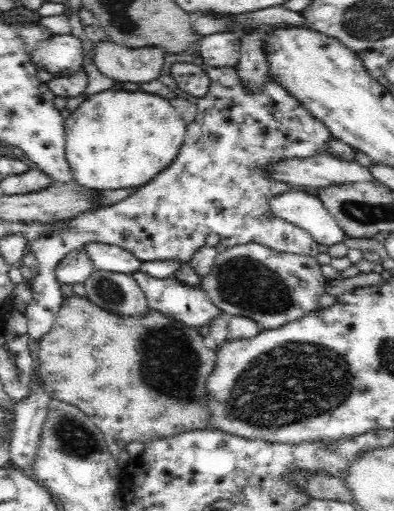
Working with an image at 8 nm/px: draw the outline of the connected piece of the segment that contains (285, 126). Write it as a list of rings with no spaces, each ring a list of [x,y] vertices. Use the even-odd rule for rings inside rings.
[[[189,51],[183,53],[170,53],[164,57],[162,70],[157,77],[161,83],[175,93],[178,98],[189,100],[197,107],[195,120],[186,124],[186,134],[177,157],[171,165],[158,173],[151,181],[140,186],[133,195],[126,197],[119,203],[105,206],[99,209],[85,211],[81,215],[75,215],[69,219],[55,221],[55,229],[49,235],[39,235],[33,239],[31,251],[38,261],[38,273],[32,279],[29,290],[32,292],[31,302],[25,315],[28,320],[28,336],[34,342],[41,341],[55,323],[61,305],[63,294],[56,282],[55,266],[68,255],[70,251],[88,243],[102,243],[119,246],[132,253],[139,261],[171,261],[188,262],[199,247],[205,245],[205,239],[211,233],[217,233],[221,243],[228,248],[245,243],[260,243],[275,251],[287,252],[297,255],[307,255],[315,258],[319,244],[313,240],[313,236],[305,230],[289,222],[278,218],[270,210],[269,200],[276,195],[281,195],[290,189],[291,185],[279,180],[269,178],[267,167],[273,167],[279,163],[279,159],[291,159],[293,157],[311,157],[319,153],[329,153],[329,141],[333,135],[327,126],[320,122],[299,104],[298,99],[291,96],[283,86],[277,83],[275,78],[269,78],[260,90],[249,92],[239,82],[236,67],[211,67],[204,63],[203,58]],[[174,63],[194,63],[201,67],[209,76],[209,91],[203,97],[195,97],[187,94],[177,87],[171,77],[171,66]]]

